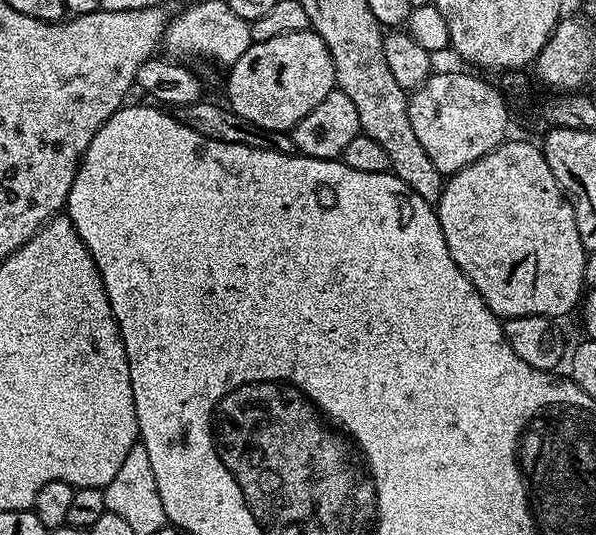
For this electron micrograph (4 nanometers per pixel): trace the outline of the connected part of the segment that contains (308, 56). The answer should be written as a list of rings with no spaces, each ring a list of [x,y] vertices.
[[[312,30],[267,38],[267,42],[250,43],[239,62],[228,65],[229,81],[225,84],[228,107],[239,118],[263,126],[263,130],[289,132],[300,120],[307,118],[327,94],[335,91],[337,79],[331,54]]]

